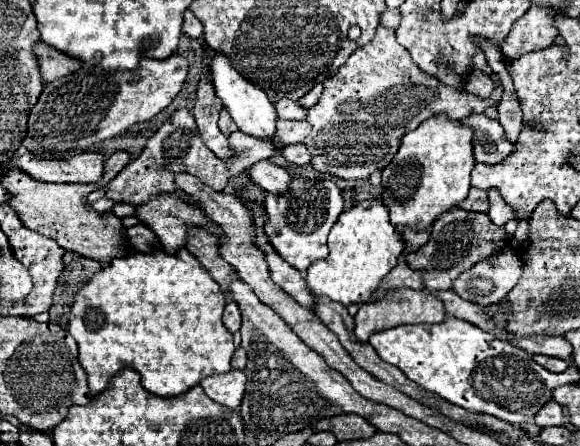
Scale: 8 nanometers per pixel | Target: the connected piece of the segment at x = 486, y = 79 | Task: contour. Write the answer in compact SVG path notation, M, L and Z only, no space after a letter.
M474 69L474 71L472 71L472 77L470 77L468 85L466 85L468 93L478 95L478 97L482 97L482 99L488 99L496 87L498 87L498 85L490 79L490 75L484 75L480 69Z

